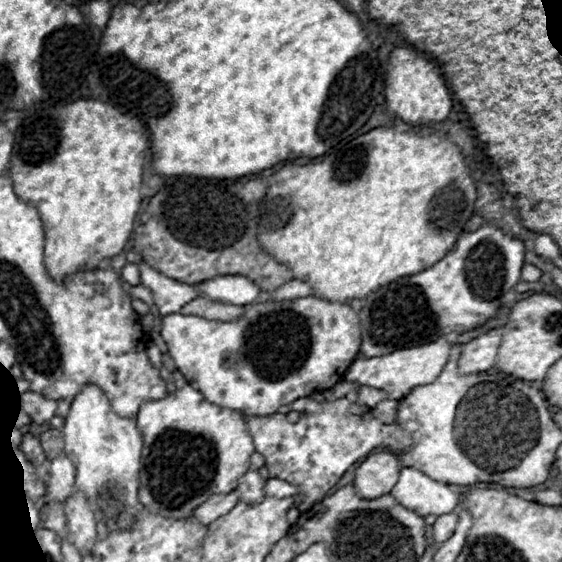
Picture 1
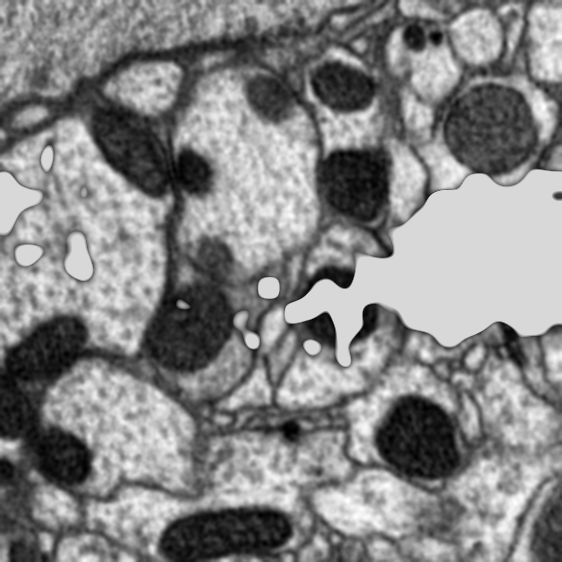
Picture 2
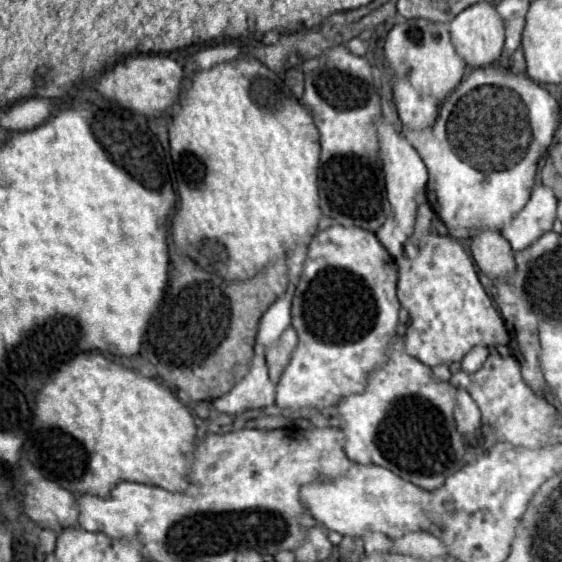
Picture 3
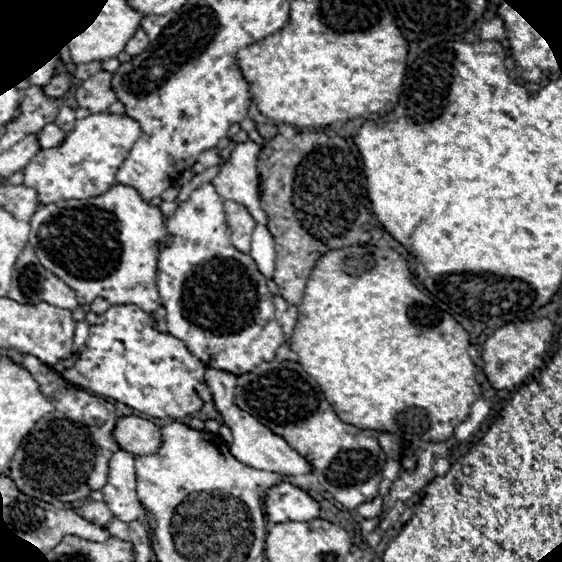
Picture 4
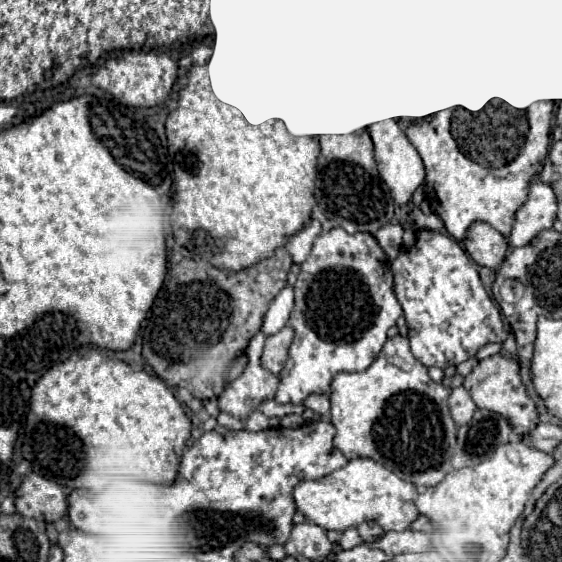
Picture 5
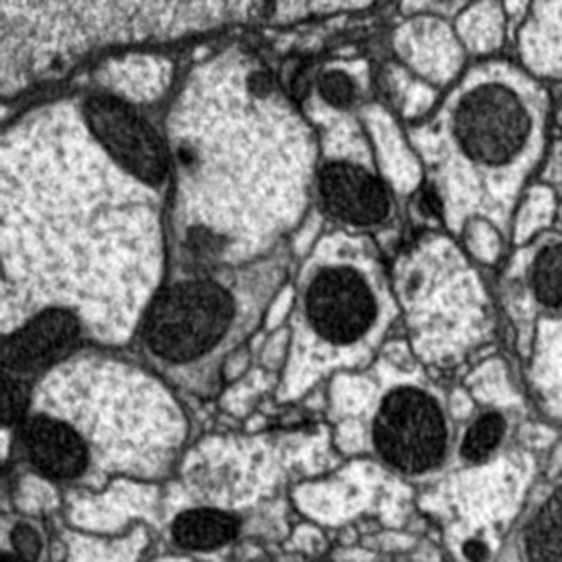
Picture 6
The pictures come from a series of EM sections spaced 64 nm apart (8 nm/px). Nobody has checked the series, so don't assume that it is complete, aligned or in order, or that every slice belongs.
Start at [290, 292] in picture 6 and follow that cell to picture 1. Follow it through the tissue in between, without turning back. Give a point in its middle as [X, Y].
[235, 289]

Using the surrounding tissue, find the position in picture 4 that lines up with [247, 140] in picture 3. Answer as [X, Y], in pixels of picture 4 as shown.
[395, 371]

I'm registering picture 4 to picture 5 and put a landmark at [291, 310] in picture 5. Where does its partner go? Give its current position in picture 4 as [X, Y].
[255, 264]

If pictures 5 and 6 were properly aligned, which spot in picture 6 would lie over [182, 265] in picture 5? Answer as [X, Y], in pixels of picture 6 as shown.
[182, 265]

